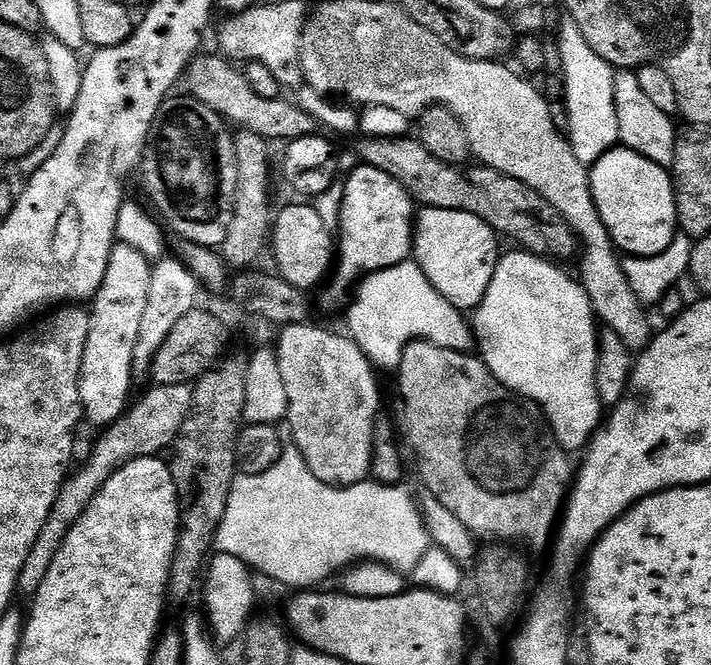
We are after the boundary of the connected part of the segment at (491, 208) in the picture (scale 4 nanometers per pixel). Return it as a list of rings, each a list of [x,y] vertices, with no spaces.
[[[364,138],[360,144],[361,165],[382,170],[382,174],[390,174],[394,182],[398,182],[406,191],[411,194],[413,201],[417,205],[425,208],[437,208],[438,210],[456,210],[465,211],[468,214],[474,214],[475,217],[482,219],[489,224],[493,231],[499,234],[505,240],[513,240],[513,245],[519,246],[523,251],[530,252],[534,256],[543,256],[553,262],[564,262],[577,255],[578,237],[574,229],[530,186],[518,182],[518,178],[510,178],[493,168],[475,166],[457,166],[442,162],[442,158],[434,158],[430,150],[426,150],[424,143],[418,138]]]

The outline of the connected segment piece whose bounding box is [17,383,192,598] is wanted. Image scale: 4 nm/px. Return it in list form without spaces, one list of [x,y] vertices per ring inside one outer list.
[[[187,383],[152,386],[152,389],[135,404],[136,401],[120,419],[108,425],[95,437],[93,453],[90,454],[89,460],[77,467],[58,490],[58,498],[54,498],[54,506],[50,506],[50,515],[46,517],[46,523],[42,525],[42,531],[35,538],[20,571],[17,589],[21,595],[24,593],[28,598],[35,597],[41,588],[42,580],[46,578],[50,566],[54,563],[54,558],[58,558],[58,550],[62,550],[62,542],[66,542],[78,518],[86,514],[90,502],[94,502],[98,490],[102,490],[102,486],[111,476],[118,474],[122,466],[138,458],[159,457],[167,453],[176,443],[182,430],[182,422],[186,422],[186,414],[190,414],[192,388]]]

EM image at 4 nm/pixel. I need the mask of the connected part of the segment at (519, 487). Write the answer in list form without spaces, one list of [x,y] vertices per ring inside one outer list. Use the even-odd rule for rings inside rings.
[[[411,340],[411,342],[405,346],[404,353],[402,354],[402,362],[398,369],[398,375],[400,375],[400,396],[404,399],[404,428],[408,431],[408,444],[412,447],[413,454],[416,455],[416,468],[420,471],[420,480],[424,483],[423,487],[426,491],[434,498],[438,498],[438,502],[442,502],[442,506],[446,506],[446,510],[450,510],[450,514],[454,514],[454,518],[458,518],[458,522],[462,522],[462,526],[466,526],[472,532],[472,535],[479,538],[481,541],[516,542],[512,540],[521,540],[522,543],[529,544],[532,548],[545,547],[544,549],[547,549],[550,541],[553,539],[554,529],[557,527],[558,521],[562,515],[562,509],[568,499],[568,494],[574,479],[574,464],[572,468],[571,462],[568,461],[571,460],[569,453],[565,452],[564,447],[556,440],[556,435],[552,433],[552,427],[548,425],[548,421],[544,419],[544,411],[542,411],[533,400],[528,399],[527,396],[520,396],[517,392],[510,391],[502,382],[498,382],[498,378],[494,378],[494,374],[479,355],[459,352],[458,350],[443,349],[442,346],[436,346],[426,340]]]

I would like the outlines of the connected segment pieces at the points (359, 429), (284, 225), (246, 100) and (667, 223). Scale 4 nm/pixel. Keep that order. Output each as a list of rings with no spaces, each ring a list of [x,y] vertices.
[[[312,322],[307,324],[289,324],[281,331],[284,333],[281,334],[280,341],[275,341],[274,344],[278,366],[282,366],[282,382],[286,382],[286,398],[288,399],[286,425],[288,424],[289,430],[292,431],[289,432],[290,438],[298,446],[298,450],[302,454],[302,458],[309,470],[322,482],[334,484],[337,488],[348,488],[352,484],[365,483],[369,479],[372,470],[372,439],[376,429],[376,417],[381,415],[382,412],[382,408],[380,408],[380,384],[376,381],[378,372],[365,352],[347,335],[341,334],[339,336],[336,332],[327,332],[324,328],[315,328],[314,324]]]
[[[296,203],[300,204],[290,204],[277,211],[270,242],[277,273],[295,288],[309,291],[325,276],[326,270],[331,269],[334,260],[334,236],[332,230],[323,225],[315,205]]]
[[[200,54],[188,65],[186,73],[186,84],[188,80],[187,91],[193,100],[202,102],[210,106],[229,125],[245,132],[258,134],[264,140],[275,142],[275,140],[284,140],[291,142],[311,136],[317,131],[318,125],[316,119],[306,110],[300,108],[299,103],[292,104],[287,98],[275,100],[274,98],[262,98],[250,90],[250,82],[246,82],[243,71],[233,61],[220,54]]]
[[[617,146],[591,167],[591,192],[596,209],[619,251],[652,257],[670,247],[678,234],[675,185],[671,173],[644,155]]]

